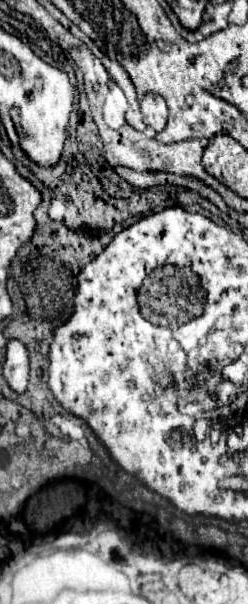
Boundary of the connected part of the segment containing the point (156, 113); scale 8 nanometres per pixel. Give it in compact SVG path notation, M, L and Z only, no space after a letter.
M148 92L144 96L144 100L140 102L140 108L142 108L142 114L144 114L144 122L148 126L152 126L156 132L164 130L164 124L168 120L168 108L166 108L166 102L160 94Z

